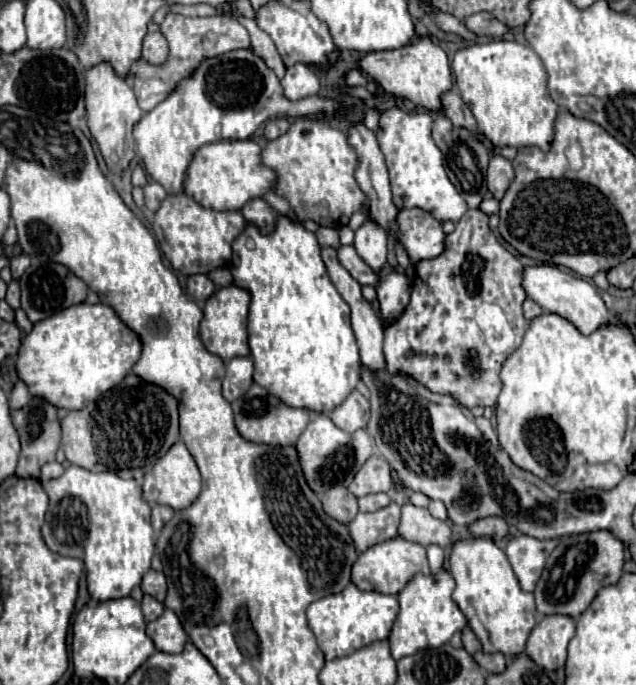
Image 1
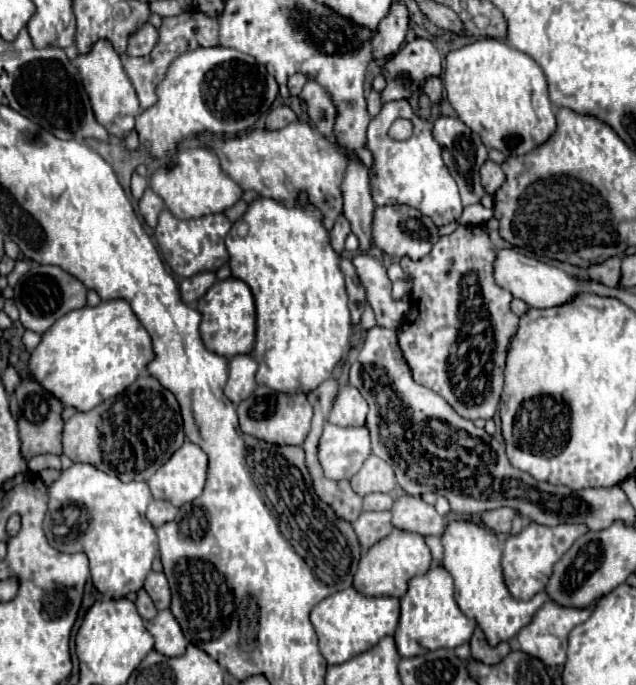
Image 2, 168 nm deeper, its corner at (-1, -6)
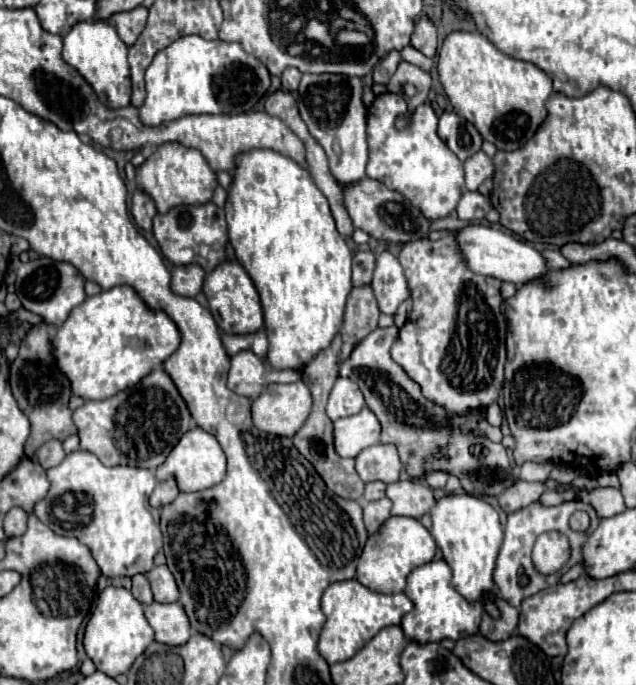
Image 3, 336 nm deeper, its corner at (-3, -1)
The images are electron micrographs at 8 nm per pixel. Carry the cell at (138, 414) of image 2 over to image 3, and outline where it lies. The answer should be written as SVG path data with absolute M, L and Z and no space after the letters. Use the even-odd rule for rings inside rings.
M156 368L146 378L142 378L136 386L106 400L88 400L84 406L76 408L74 424L78 428L80 448L96 454L100 462L104 462L106 466L140 466L140 468L156 470L170 454L172 446L176 446L176 442L182 438L182 434L190 430L192 416L178 388L174 386L172 378L166 374L164 368Z

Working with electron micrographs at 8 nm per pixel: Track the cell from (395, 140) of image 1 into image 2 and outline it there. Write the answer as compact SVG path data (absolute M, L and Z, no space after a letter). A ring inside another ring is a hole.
M390 101L382 105L380 115L374 117L368 125L368 147L374 153L370 187L376 205L410 205L434 219L438 227L460 219L460 193L452 175L446 171L446 165L442 163L440 147L432 137L432 123L414 115L408 101ZM400 117L412 121L414 125L412 135L404 141L392 139L388 135L390 125Z

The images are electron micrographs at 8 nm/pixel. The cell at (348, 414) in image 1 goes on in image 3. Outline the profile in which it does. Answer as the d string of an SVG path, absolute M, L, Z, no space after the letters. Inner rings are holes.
M338 378L326 406L326 414L330 420L352 416L364 408L364 396L360 394L360 388L348 380L348 378Z

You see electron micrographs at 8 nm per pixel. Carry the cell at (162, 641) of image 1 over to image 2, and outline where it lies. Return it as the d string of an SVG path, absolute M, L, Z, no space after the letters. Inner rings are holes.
M168 609L158 611L158 615L154 619L146 621L146 629L154 637L154 641L156 641L154 649L158 653L178 657L186 651L186 639L182 635L182 629Z

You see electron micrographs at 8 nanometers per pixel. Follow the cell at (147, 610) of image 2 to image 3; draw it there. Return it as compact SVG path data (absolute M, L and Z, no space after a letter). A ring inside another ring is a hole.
M134 574L132 576L132 594L142 604L152 602L152 590L150 590L150 582L148 582L146 574Z

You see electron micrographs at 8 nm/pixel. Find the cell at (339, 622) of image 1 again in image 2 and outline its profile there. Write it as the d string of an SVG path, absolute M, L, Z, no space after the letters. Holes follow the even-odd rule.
M356 589L338 591L324 601L320 601L312 613L310 621L318 635L320 653L328 661L328 665L338 665L354 655L360 655L372 649L382 637L394 635L400 619L400 601L394 597L366 597Z

